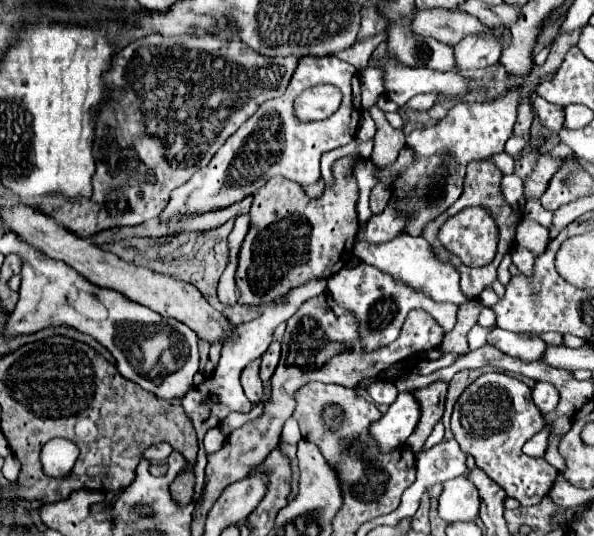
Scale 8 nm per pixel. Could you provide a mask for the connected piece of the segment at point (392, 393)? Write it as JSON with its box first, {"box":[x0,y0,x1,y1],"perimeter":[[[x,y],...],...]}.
{"box":[367,380,397,404],"perimeter":[[[377,380],[377,382],[373,382],[373,384],[369,384],[367,386],[367,394],[373,398],[373,402],[375,404],[391,404],[395,398],[397,398],[397,388],[391,384],[391,382],[387,382],[387,380]]]}

